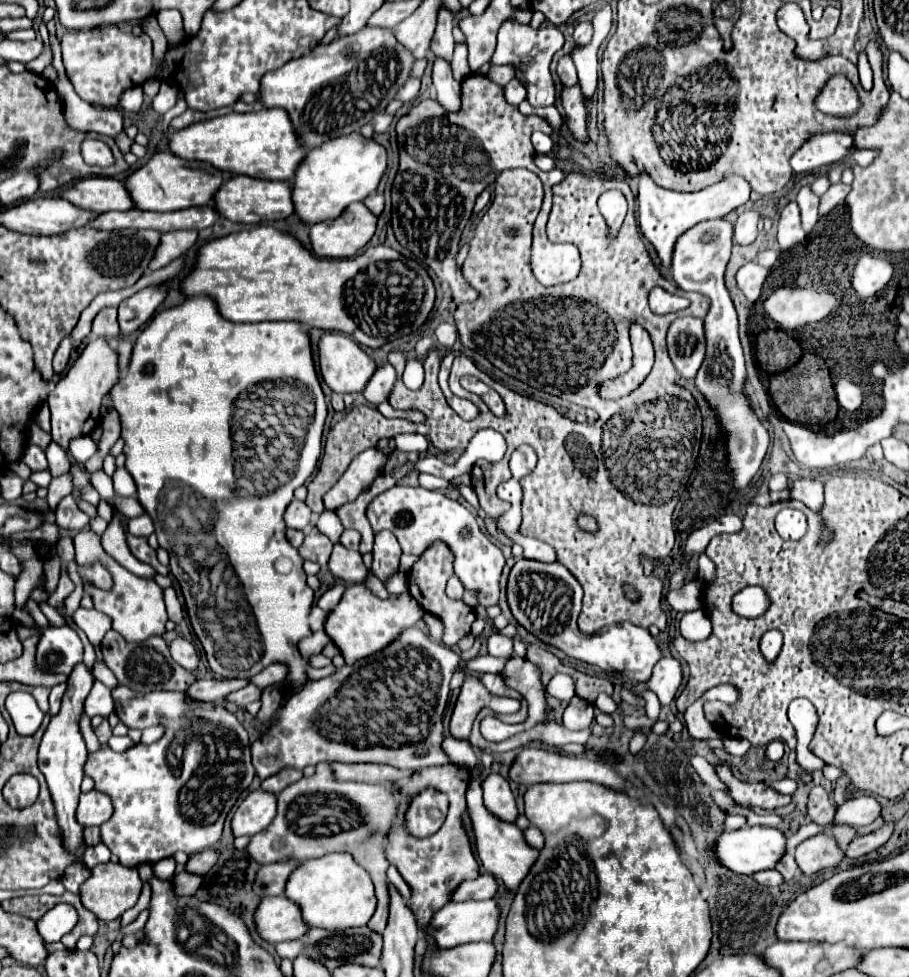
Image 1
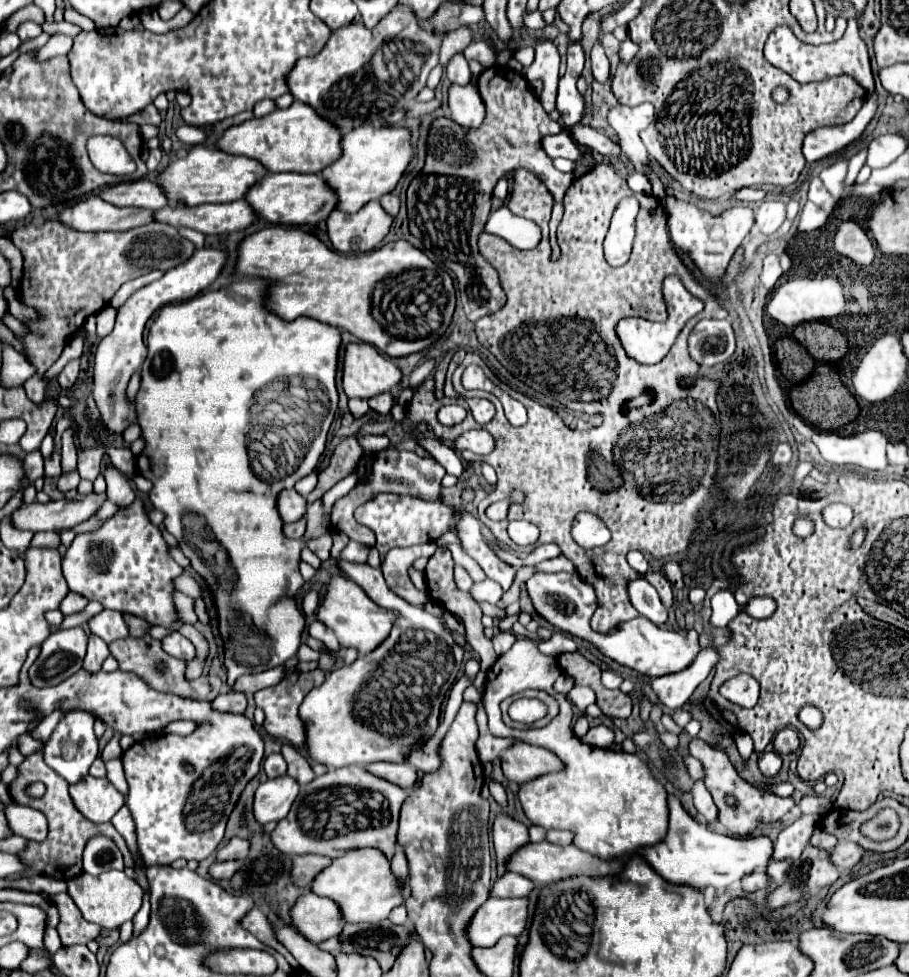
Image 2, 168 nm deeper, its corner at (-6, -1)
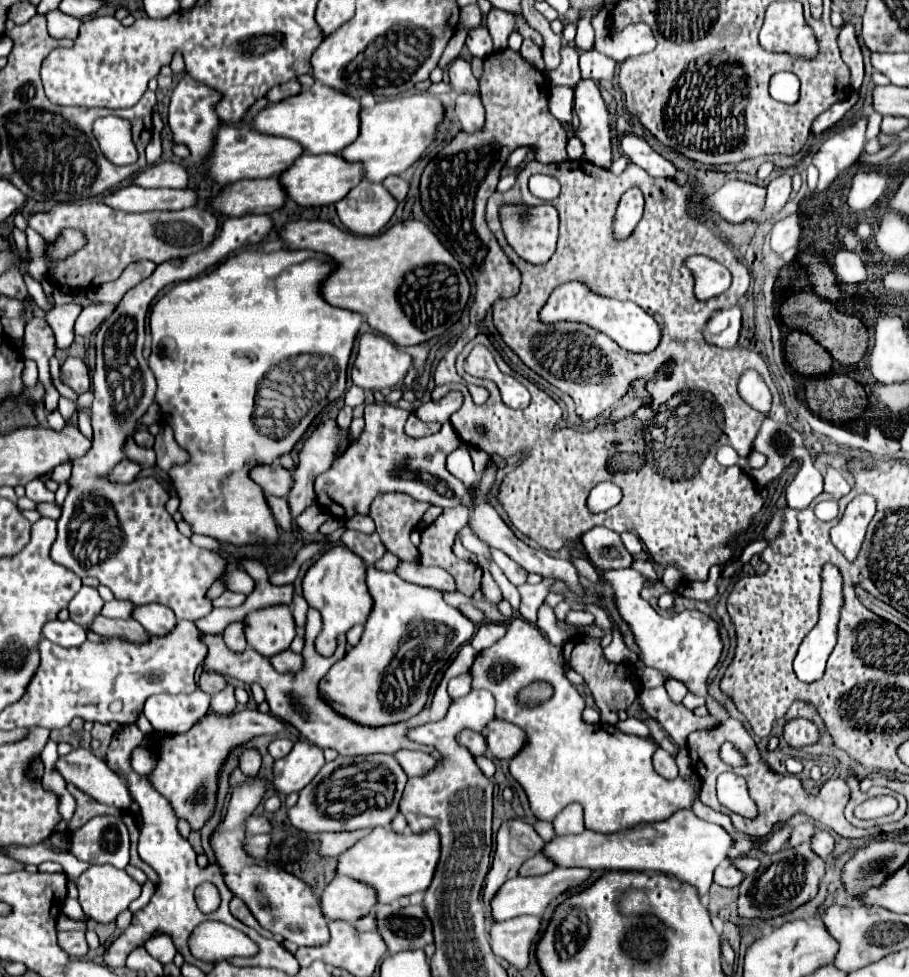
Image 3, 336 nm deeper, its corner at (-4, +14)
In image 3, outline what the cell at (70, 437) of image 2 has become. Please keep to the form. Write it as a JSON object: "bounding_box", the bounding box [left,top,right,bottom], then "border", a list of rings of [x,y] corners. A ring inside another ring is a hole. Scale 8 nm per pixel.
{"bounding_box":[58,396,76,422],"border":[[[60,396],[58,412],[62,414],[62,418],[64,418],[66,422],[70,422],[70,420],[72,420],[72,416],[76,414],[76,404],[74,404],[72,400],[68,400],[68,398],[62,398],[62,396]]]}

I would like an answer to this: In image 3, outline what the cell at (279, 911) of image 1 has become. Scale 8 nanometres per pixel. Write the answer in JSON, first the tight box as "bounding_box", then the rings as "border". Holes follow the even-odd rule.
{"bounding_box":[320,876,376,922],"border":[[[336,876],[322,892],[320,896],[320,910],[328,920],[346,920],[346,922],[356,922],[364,914],[368,914],[376,906],[376,894],[372,888],[364,888],[364,884],[356,880],[348,880],[346,876]]]}

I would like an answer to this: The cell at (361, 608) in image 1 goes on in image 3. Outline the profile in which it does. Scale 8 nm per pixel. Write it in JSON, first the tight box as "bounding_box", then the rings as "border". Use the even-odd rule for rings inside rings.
{"bounding_box":[302,546,372,654],"border":[[[336,546],[328,552],[322,554],[322,558],[312,564],[302,580],[302,588],[304,588],[304,598],[306,602],[320,610],[322,620],[324,620],[324,628],[316,640],[316,648],[320,654],[332,654],[337,646],[338,634],[346,634],[350,628],[354,628],[356,624],[366,624],[370,612],[372,612],[372,596],[364,584],[364,562],[354,556],[354,552],[348,552],[348,548],[344,546]]]}

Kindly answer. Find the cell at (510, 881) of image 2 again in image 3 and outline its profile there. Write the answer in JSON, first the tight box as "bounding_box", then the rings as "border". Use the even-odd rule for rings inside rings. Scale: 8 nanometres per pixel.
{"bounding_box":[518,854,554,876],"border":[[[538,854],[538,856],[530,858],[530,860],[526,860],[526,862],[520,866],[518,874],[520,874],[520,876],[540,876],[540,874],[550,872],[552,868],[554,868],[554,864],[552,864],[546,856]]]}

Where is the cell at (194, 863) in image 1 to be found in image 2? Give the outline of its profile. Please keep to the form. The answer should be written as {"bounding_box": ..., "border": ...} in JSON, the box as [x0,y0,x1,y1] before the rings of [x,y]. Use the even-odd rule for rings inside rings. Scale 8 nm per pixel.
{"bounding_box":[216,837,250,861],"border":[[[232,837],[228,841],[226,847],[222,847],[216,855],[216,861],[230,861],[230,859],[244,859],[248,857],[250,851],[250,841],[248,839],[240,839],[240,837]]]}

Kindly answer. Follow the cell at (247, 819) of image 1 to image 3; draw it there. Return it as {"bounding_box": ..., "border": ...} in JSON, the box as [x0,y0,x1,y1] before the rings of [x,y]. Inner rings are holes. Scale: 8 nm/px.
{"bounding_box":[272,740,324,794],"border":[[[298,740],[292,752],[272,766],[272,788],[276,794],[292,794],[300,792],[304,784],[308,784],[316,772],[324,766],[322,750],[310,742]]]}

